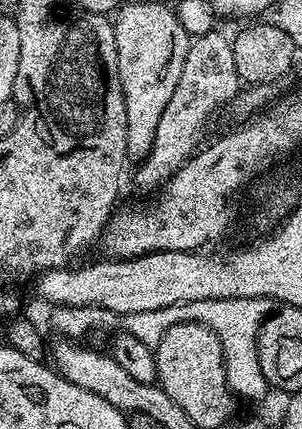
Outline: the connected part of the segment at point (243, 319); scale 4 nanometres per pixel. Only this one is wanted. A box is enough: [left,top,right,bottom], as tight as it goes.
[199,296,279,400]

